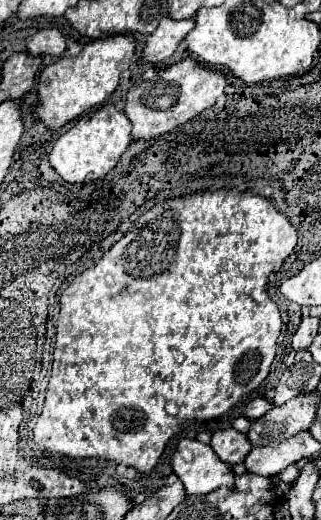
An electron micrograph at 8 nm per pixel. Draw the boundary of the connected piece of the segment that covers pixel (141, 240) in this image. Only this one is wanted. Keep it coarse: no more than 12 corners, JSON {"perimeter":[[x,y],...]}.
{"perimeter":[[158,202],[60,296],[35,443],[150,472],[258,388],[296,228]]}

